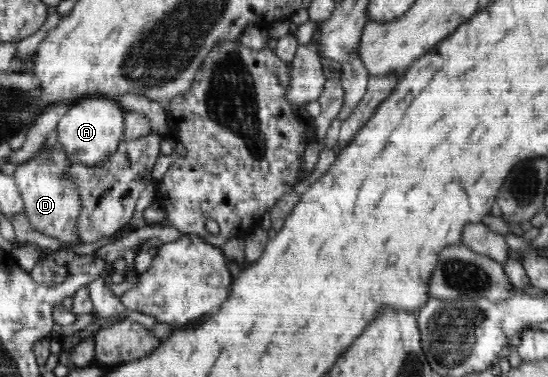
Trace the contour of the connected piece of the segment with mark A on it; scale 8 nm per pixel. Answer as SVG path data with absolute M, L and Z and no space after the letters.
M83 98L75 103L58 121L57 144L67 159L84 166L96 166L107 161L124 138L125 110L116 101L107 98Z

